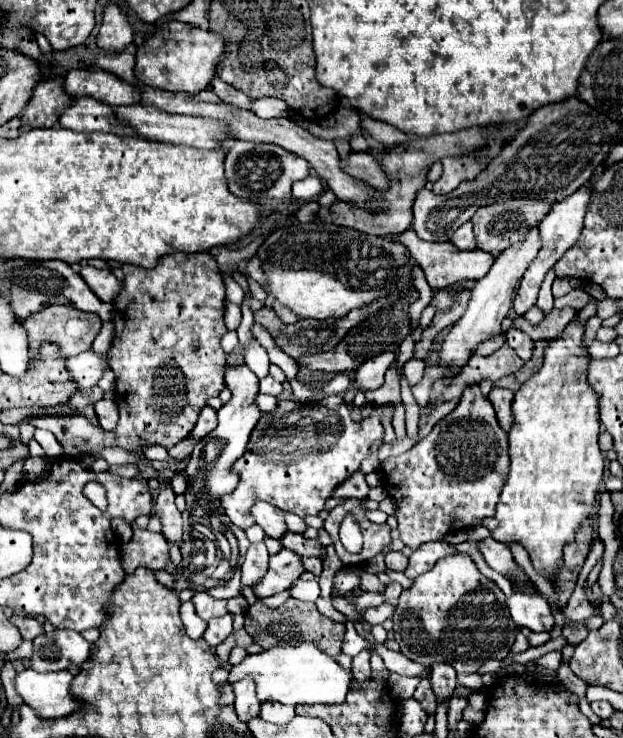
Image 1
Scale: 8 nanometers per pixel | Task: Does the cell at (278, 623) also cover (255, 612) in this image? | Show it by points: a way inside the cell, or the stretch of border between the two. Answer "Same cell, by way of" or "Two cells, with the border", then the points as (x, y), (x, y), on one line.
Same cell, by way of (267, 616)

